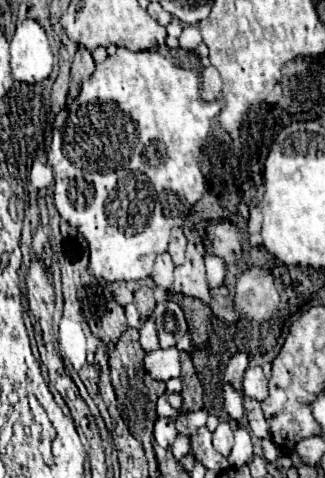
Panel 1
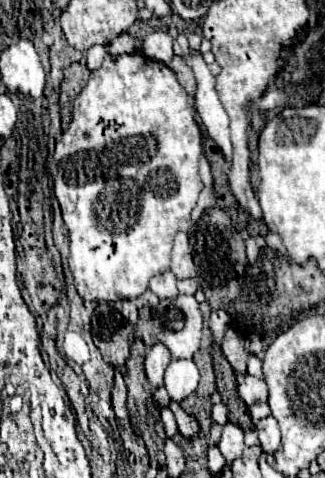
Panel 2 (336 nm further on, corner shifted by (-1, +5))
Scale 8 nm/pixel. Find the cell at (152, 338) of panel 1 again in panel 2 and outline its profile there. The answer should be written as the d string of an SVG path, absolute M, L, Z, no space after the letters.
M155 343L145 357L145 371L151 385L157 389L163 385L163 371L171 361L171 353L163 343Z

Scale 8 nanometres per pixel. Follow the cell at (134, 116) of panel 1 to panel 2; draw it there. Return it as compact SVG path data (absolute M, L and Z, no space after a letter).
M131 53L131 55L107 55L103 65L95 71L91 71L91 79L83 87L83 91L75 97L75 107L73 107L73 119L69 127L63 131L55 145L53 161L51 161L51 175L53 175L53 187L55 187L55 197L61 205L63 221L69 231L71 239L71 253L69 253L69 269L73 273L75 285L79 295L85 301L115 301L115 299L131 299L139 297L141 293L147 291L149 279L161 271L169 271L171 265L171 245L173 237L179 231L189 231L191 229L191 211L197 205L199 191L203 189L203 181L199 175L199 159L203 155L201 149L201 129L197 127L193 113L187 103L187 93L177 81L175 73L159 63L153 61L141 53Z

